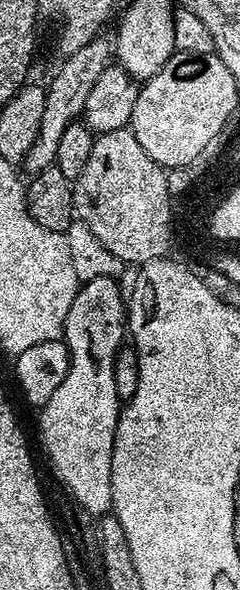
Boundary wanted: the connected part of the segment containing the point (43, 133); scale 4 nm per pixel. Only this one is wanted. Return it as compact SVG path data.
M99 35L91 43L79 47L79 51L68 54L64 58L65 62L57 69L57 74L50 81L47 81L45 91L45 103L43 105L43 123L39 127L39 135L27 151L23 162L23 169L29 175L41 173L50 168L56 162L59 142L63 140L63 131L71 127L71 123L78 120L85 112L87 95L91 95L91 87L99 83L99 75L107 71L111 64L111 45L104 41L104 36Z

